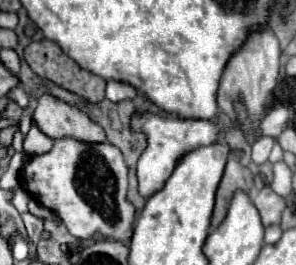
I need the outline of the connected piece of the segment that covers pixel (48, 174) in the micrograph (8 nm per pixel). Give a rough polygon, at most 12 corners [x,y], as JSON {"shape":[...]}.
{"shape":[[56,139],[26,191],[78,239],[128,243],[136,207],[118,147]]}

